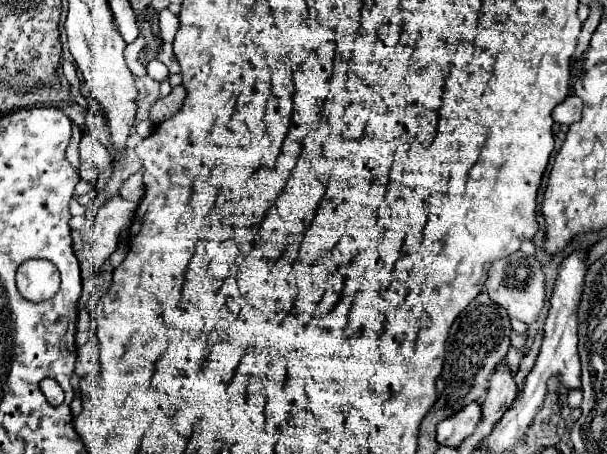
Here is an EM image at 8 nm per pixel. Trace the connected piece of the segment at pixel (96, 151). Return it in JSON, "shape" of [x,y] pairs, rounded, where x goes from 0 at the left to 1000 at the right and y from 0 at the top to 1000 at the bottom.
{"shape":[[[137,293],[130,311],[130,350],[150,355],[160,363],[160,372],[173,372],[180,359],[186,359],[186,341],[150,293]]]}

